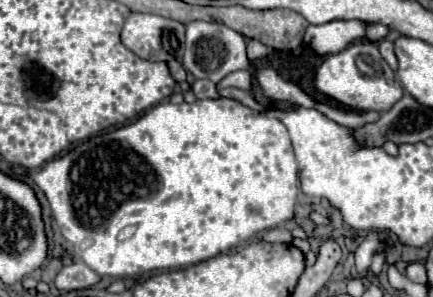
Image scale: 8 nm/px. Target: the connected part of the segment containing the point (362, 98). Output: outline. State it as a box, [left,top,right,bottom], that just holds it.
[315,40,405,112]

